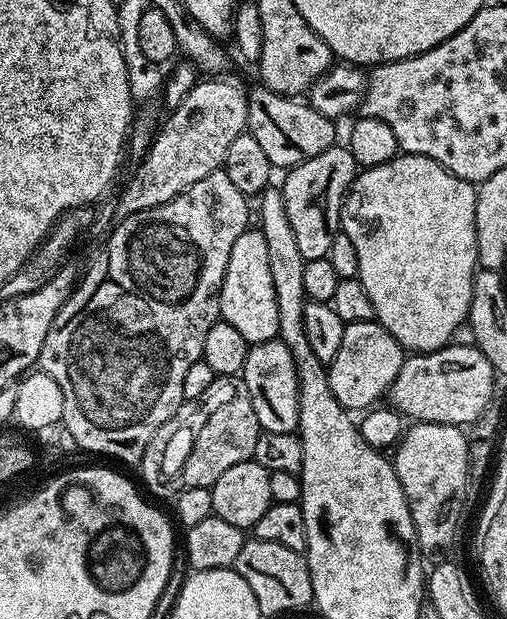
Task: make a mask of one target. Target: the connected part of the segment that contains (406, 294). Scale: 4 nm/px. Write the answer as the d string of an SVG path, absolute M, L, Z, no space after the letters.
M398 154L390 162L382 166L365 168L357 171L355 180L348 187L348 195L344 198L344 205L340 207L340 232L350 242L354 242L354 251L358 253L358 270L356 276L366 286L366 294L370 294L370 302L374 302L374 314L377 322L400 343L400 347L412 354L433 352L443 348L449 343L458 330L467 321L470 302L472 301L472 283L478 271L476 263L476 231L474 230L474 210L476 209L477 185L458 178L453 172L448 172L437 160L429 156L413 156L411 154Z

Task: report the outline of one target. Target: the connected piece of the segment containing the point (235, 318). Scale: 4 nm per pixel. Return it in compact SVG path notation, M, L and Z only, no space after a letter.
M249 227L248 231L238 234L238 242L234 242L234 250L230 250L230 262L226 266L226 278L220 287L220 319L230 322L230 326L234 326L234 330L238 330L238 334L242 334L242 338L246 338L249 345L261 344L267 340L275 340L279 337L278 330L278 302L274 298L274 281L270 278L270 261L268 252L266 251L266 238L262 238L259 227Z

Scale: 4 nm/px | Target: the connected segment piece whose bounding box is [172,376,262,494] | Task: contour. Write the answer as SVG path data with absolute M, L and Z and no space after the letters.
M217 376L208 391L198 400L196 412L192 412L192 424L196 424L196 448L192 448L192 460L188 460L188 468L192 468L192 476L184 472L180 481L173 481L172 489L176 494L187 488L211 488L230 466L238 466L238 462L246 462L252 459L254 454L254 442L258 442L262 431L258 418L254 418L254 410L250 406L250 390L246 390L243 379L240 376Z

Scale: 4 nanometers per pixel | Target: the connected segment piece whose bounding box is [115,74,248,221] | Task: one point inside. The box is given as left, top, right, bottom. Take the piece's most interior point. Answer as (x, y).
(192, 143)

